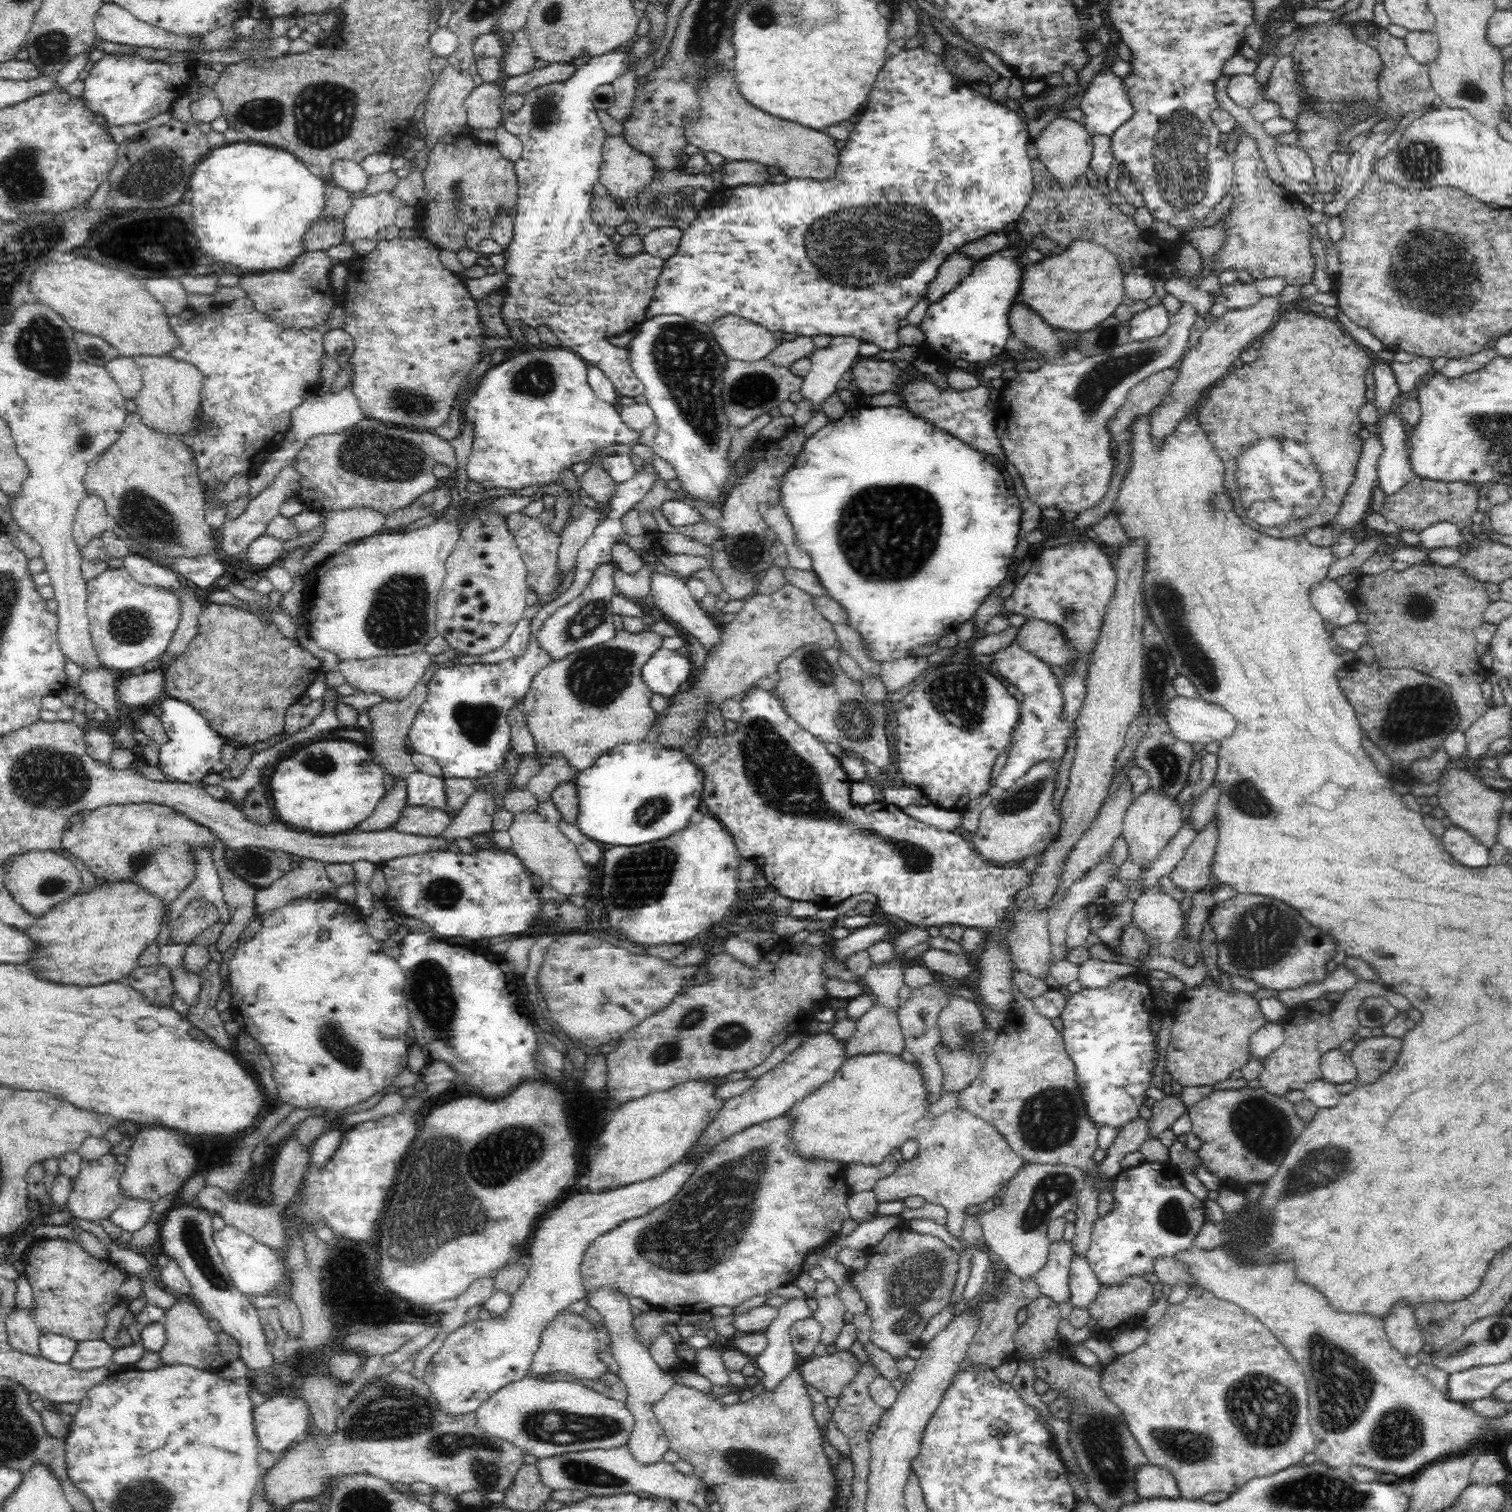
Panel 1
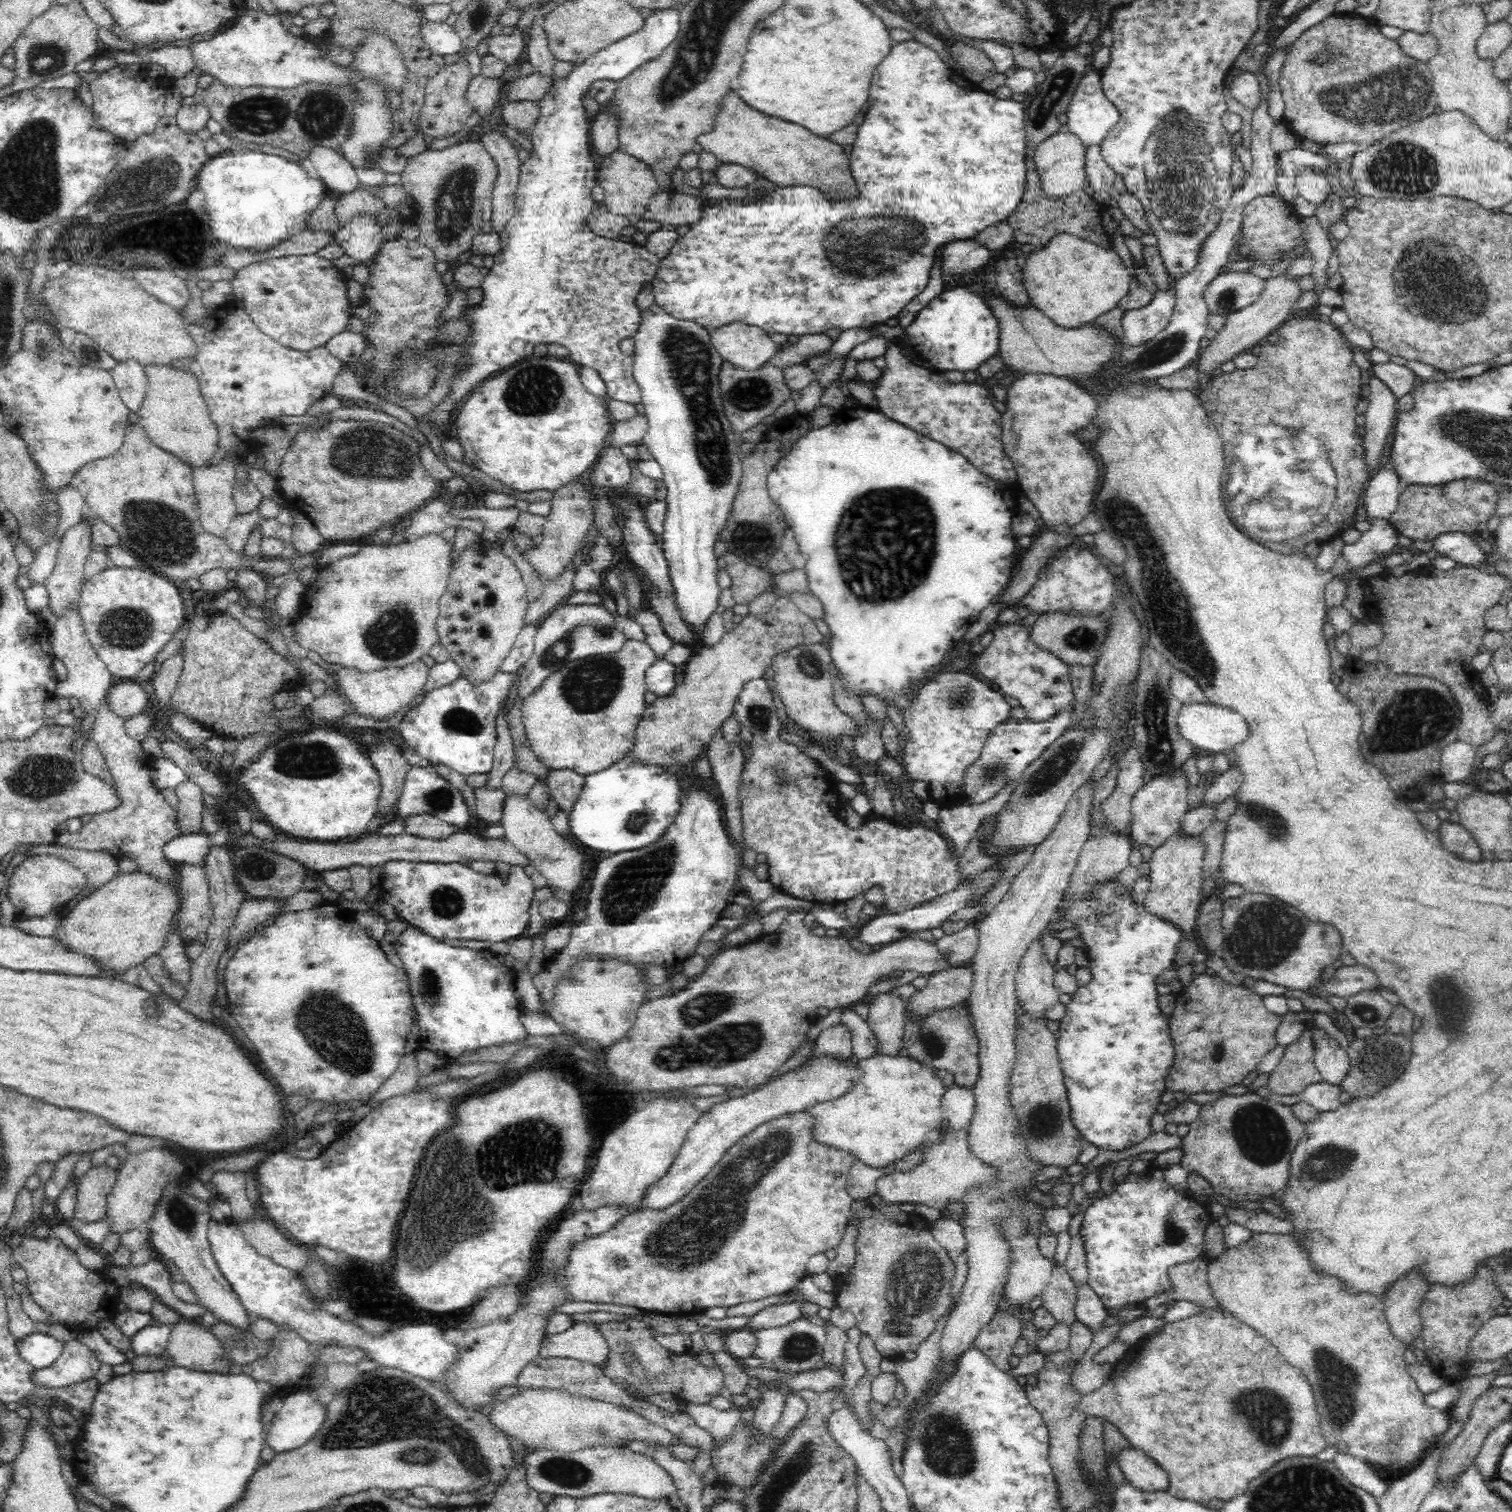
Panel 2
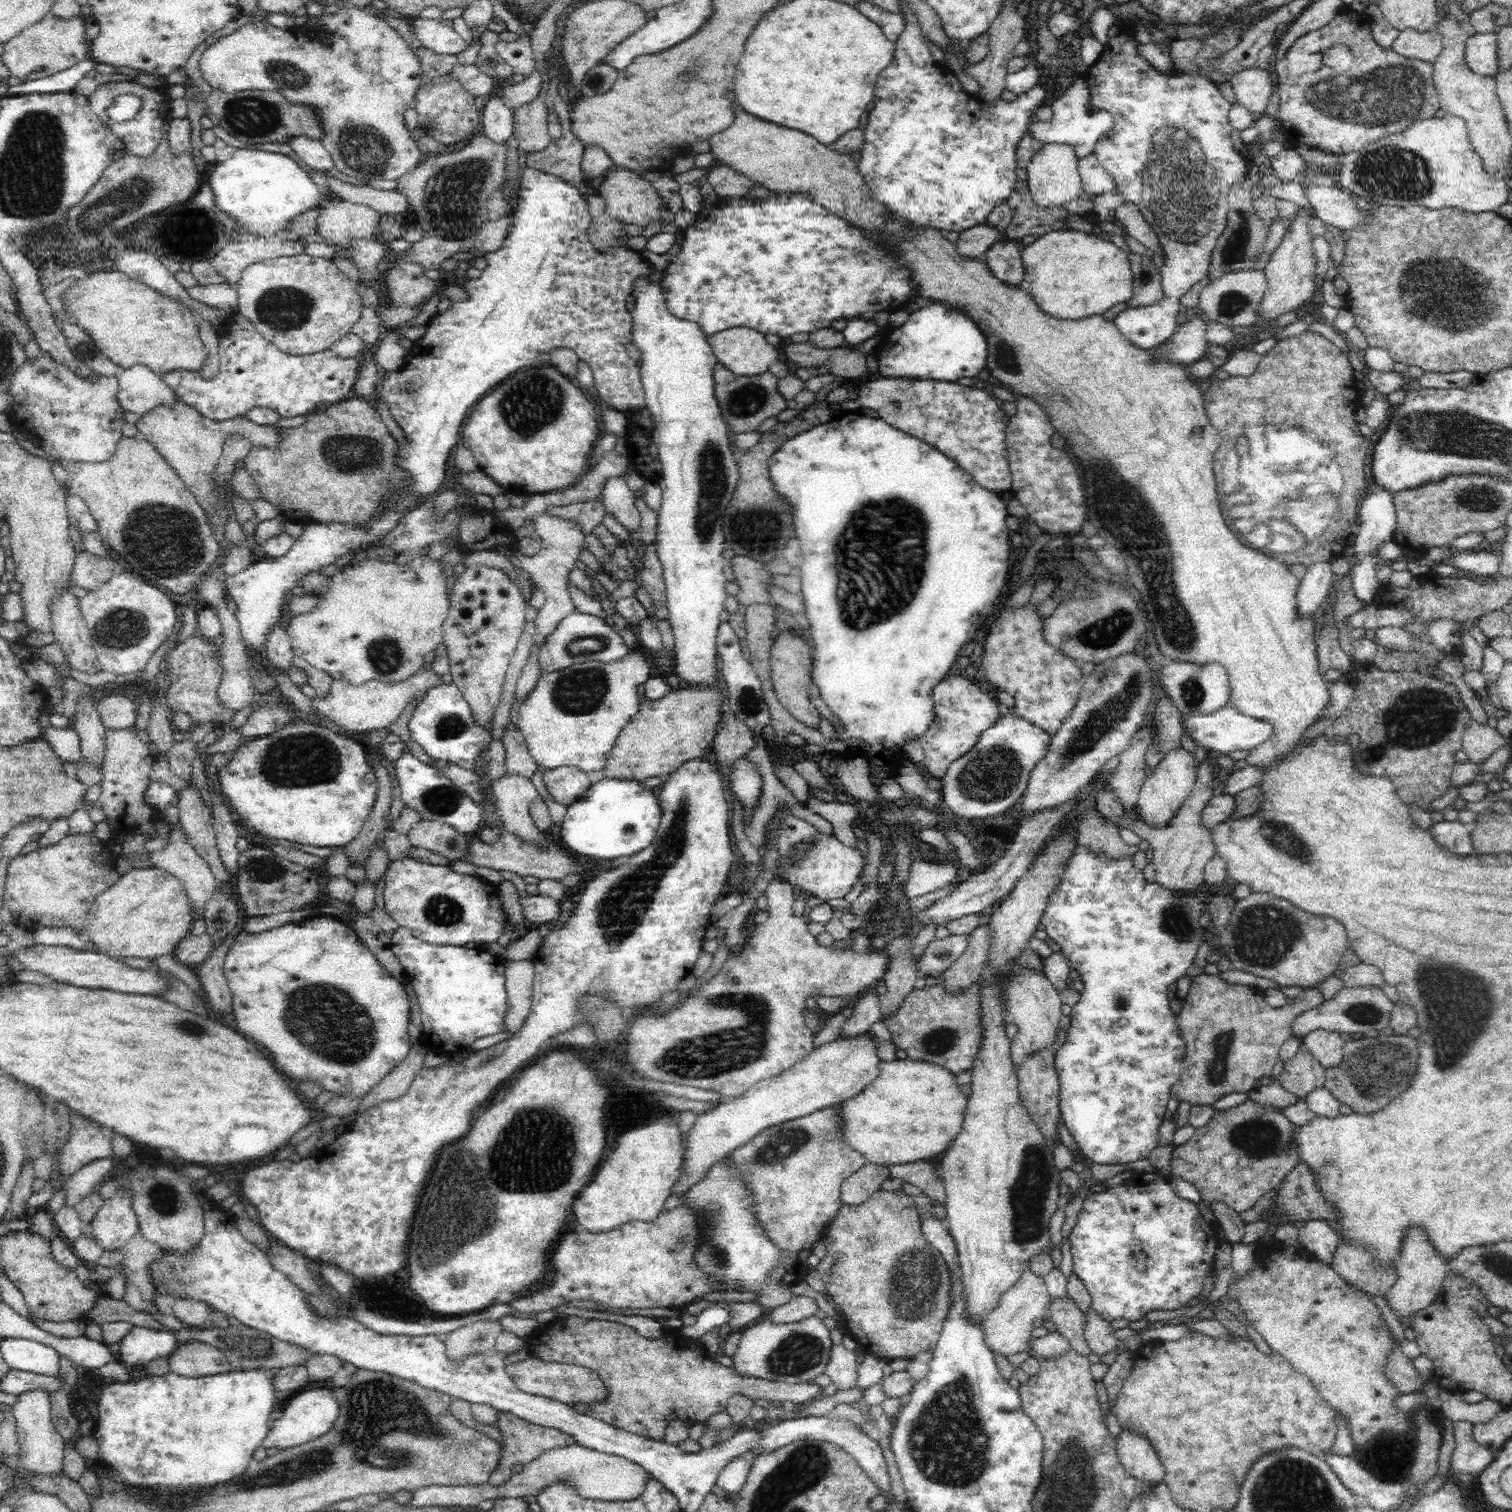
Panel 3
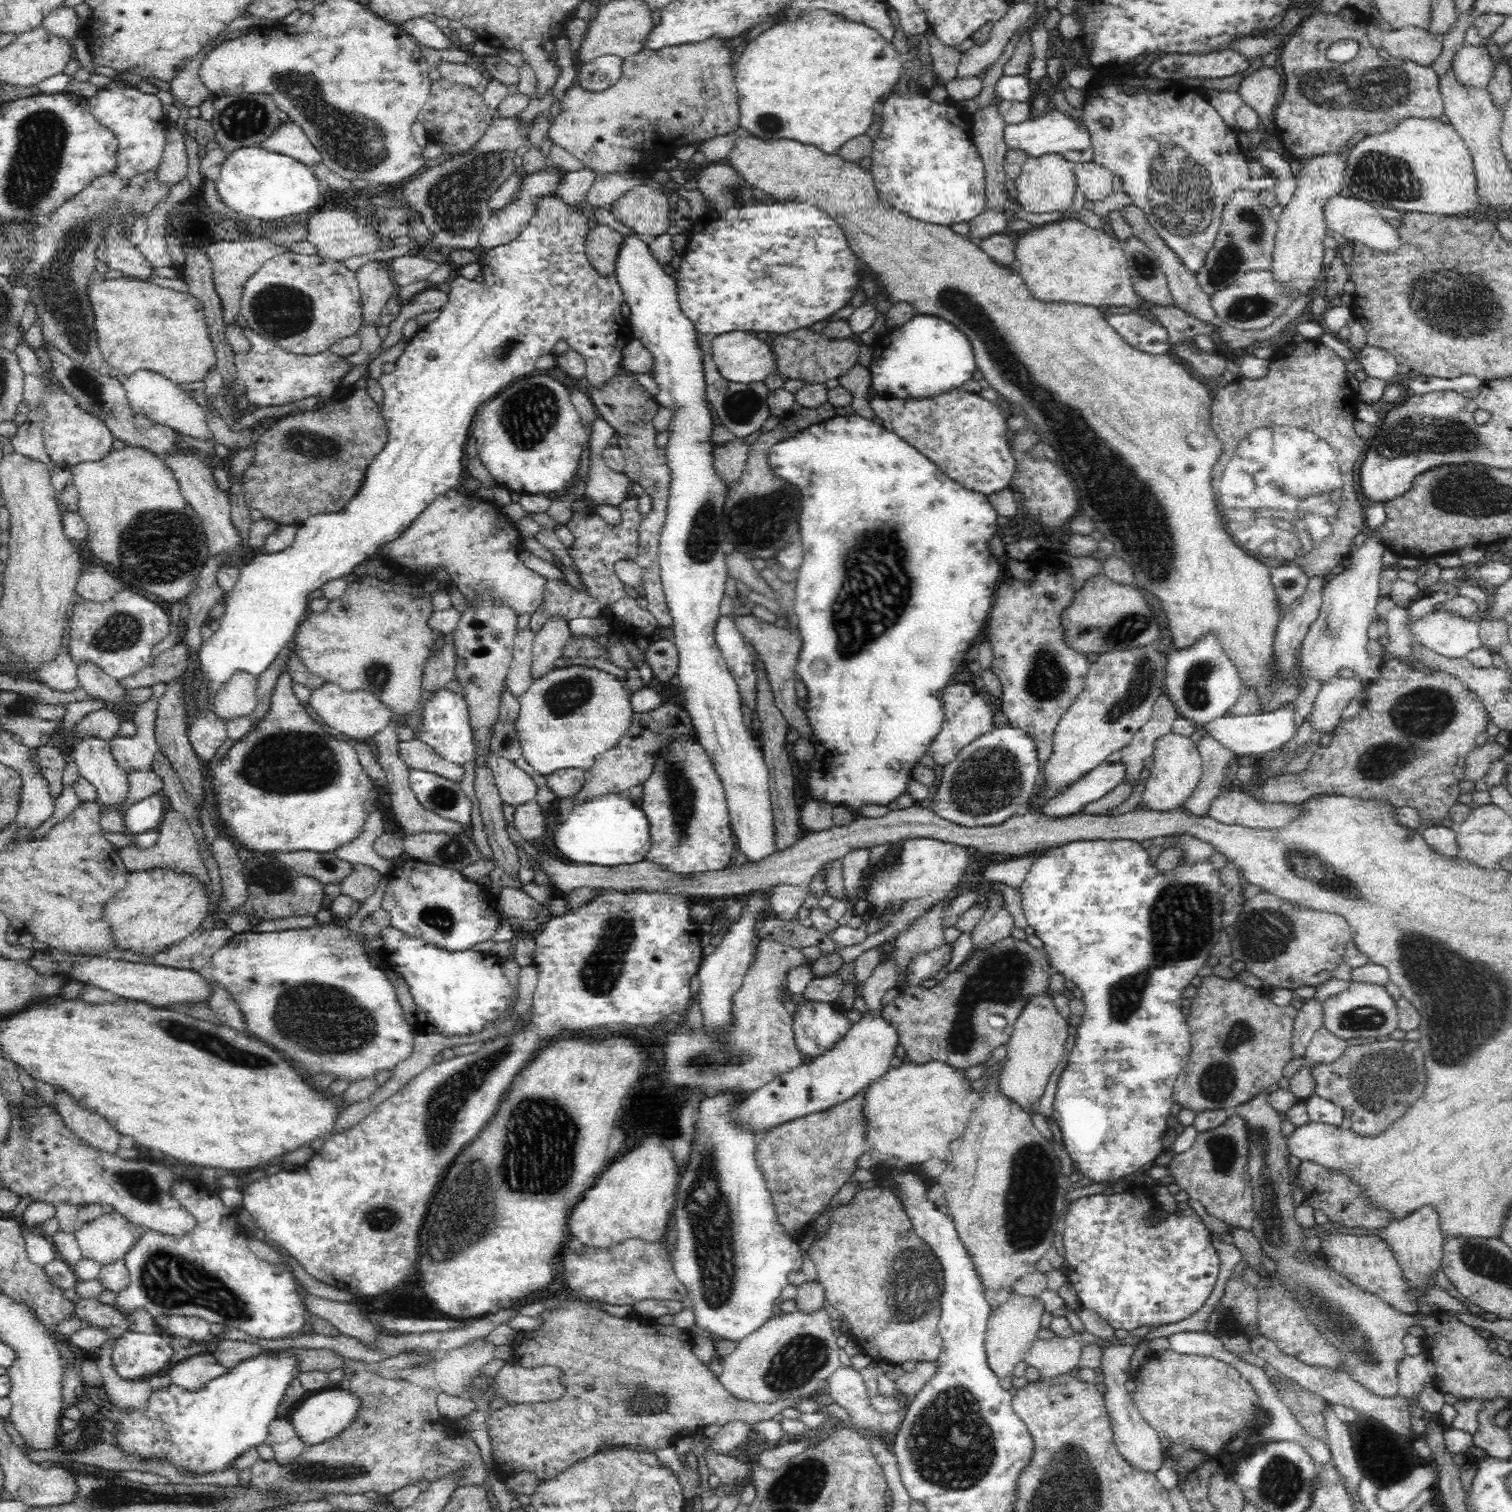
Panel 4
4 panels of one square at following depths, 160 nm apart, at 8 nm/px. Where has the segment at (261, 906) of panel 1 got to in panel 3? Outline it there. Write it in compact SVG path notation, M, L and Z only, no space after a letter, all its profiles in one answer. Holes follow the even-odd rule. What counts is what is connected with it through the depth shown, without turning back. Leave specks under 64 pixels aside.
M229 933L195 970L196 977L202 985L202 990L206 992L208 1007L216 1012L221 1012L223 1015L232 1013L233 1006L232 993L223 973L222 964L226 950L232 946L232 938L238 933Z

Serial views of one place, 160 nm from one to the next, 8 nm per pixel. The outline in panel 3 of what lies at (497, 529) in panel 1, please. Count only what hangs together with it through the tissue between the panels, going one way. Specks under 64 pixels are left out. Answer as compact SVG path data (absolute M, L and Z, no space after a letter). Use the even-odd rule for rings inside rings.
M487 565L474 566L474 568L466 567L461 576L457 578L452 590L452 595L449 598L448 616L445 618L443 624L443 643L447 646L450 665L449 673L452 675L452 682L458 687L458 690L460 691L460 694L463 695L464 700L466 700L468 707L471 707L471 714L474 716L475 723L479 724L480 727L487 727L488 734L492 736L492 741L494 740L494 735L492 735L492 730L494 730L494 725L492 725L494 712L496 712L496 707L500 704L500 695L503 691L506 671L508 670L510 659L514 654L513 650L516 650L520 635L522 634L522 629L524 628L526 607L527 603L524 602L524 598L520 595L519 587L511 581L511 578L507 577L506 571L488 567Z

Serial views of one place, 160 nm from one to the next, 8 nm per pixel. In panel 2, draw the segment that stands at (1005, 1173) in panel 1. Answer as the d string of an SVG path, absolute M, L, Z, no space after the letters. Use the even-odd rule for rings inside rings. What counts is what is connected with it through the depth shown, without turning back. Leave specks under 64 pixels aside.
M967 1129L961 1131L946 1130L942 1138L930 1144L929 1152L924 1151L922 1162L911 1171L894 1171L879 1178L877 1194L884 1203L901 1206L905 1203L926 1205L946 1210L951 1201L963 1201L967 1190L975 1185L986 1187L995 1177L995 1167L983 1163L970 1150L967 1142ZM941 1218L928 1226L932 1236L947 1251L948 1257L955 1266L957 1259L964 1254L966 1247L961 1224L954 1220Z

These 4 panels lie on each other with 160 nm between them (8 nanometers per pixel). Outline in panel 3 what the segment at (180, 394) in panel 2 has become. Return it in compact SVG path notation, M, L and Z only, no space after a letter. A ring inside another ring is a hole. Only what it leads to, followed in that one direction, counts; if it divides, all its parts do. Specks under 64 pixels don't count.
M178 398L176 403L157 404L151 411L137 418L136 428L137 433L134 438L152 443L165 461L175 470L175 473L179 475L187 489L195 495L196 502L203 509L210 528L216 514L222 514L222 510L225 509L224 502L221 502L222 496L215 492L213 478L219 458L223 453L223 444L228 436L241 434L254 447L276 448L280 442L278 429L271 425L254 424L245 416L235 416L230 424L214 421L204 418L199 411L192 409Z

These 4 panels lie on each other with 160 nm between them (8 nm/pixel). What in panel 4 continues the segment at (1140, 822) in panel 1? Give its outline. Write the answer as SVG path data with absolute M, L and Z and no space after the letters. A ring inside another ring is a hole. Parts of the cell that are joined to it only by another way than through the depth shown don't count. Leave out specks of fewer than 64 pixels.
M1170 732L1155 742L1150 777L1145 781L1142 807L1158 812L1170 811L1183 806L1194 789L1200 784L1203 760L1198 746L1190 737Z

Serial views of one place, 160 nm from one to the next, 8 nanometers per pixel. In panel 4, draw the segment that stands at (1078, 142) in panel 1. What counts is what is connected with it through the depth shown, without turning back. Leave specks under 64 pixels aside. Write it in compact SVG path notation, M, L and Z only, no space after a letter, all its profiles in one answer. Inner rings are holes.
M1045 154L1038 158L1028 158L1022 166L1016 181L1017 202L1026 212L1044 214L1044 212L1066 212L1072 206L1076 190L1073 165L1063 155Z

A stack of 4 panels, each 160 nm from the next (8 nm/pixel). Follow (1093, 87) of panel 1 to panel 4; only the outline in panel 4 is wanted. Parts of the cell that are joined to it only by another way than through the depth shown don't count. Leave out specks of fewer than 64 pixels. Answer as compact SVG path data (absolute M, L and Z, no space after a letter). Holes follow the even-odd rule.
M1056 109L1036 120L1028 119L1015 125L1005 125L1002 137L1007 151L1020 149L1026 153L1026 158L1038 158L1050 153L1063 155L1071 165L1093 161L1093 146L1087 128L1084 125L1078 127L1074 119L1064 117Z

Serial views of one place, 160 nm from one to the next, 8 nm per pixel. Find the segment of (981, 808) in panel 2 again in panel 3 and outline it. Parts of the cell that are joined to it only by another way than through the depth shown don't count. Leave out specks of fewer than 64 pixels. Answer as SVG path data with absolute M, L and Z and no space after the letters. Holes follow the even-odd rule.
M950 858L944 864L938 862L914 862L908 882L903 887L904 905L910 898L934 892L955 882L961 873L956 870L956 860Z

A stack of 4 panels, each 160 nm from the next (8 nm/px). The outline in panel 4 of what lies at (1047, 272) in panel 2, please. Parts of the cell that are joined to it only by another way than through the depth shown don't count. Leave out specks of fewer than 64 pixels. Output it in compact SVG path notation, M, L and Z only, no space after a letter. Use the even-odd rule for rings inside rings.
M1059 218L1019 238L1015 248L1016 269L1032 297L1046 303L1075 303L1096 308L1128 306L1147 314L1168 333L1168 348L1174 348L1181 338L1192 340L1196 335L1213 333L1212 325L1171 306L1151 305L1133 290L1123 243L1106 232L1081 222L1080 219Z

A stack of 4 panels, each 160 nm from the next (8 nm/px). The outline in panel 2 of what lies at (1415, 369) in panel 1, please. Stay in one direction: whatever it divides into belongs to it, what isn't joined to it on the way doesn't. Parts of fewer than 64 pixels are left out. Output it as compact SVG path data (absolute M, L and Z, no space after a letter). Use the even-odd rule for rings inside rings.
M1392 362L1372 364L1370 374L1371 377L1382 381L1397 399L1411 393L1419 383L1417 376L1406 366L1398 366L1398 364Z

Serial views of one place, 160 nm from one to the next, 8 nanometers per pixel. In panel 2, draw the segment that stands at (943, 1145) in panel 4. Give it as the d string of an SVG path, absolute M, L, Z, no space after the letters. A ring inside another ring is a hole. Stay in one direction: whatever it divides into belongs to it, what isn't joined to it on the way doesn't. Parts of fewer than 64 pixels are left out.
M878 1054L859 1059L857 1072L853 1085L840 1098L815 1103L806 1110L814 1120L811 1136L822 1145L845 1150L858 1161L880 1168L894 1164L925 1144L912 1142L912 1130L924 1136L928 1130L946 1124L941 1100L947 1088L936 1069L909 1057ZM912 1124L916 1126L912 1128Z

